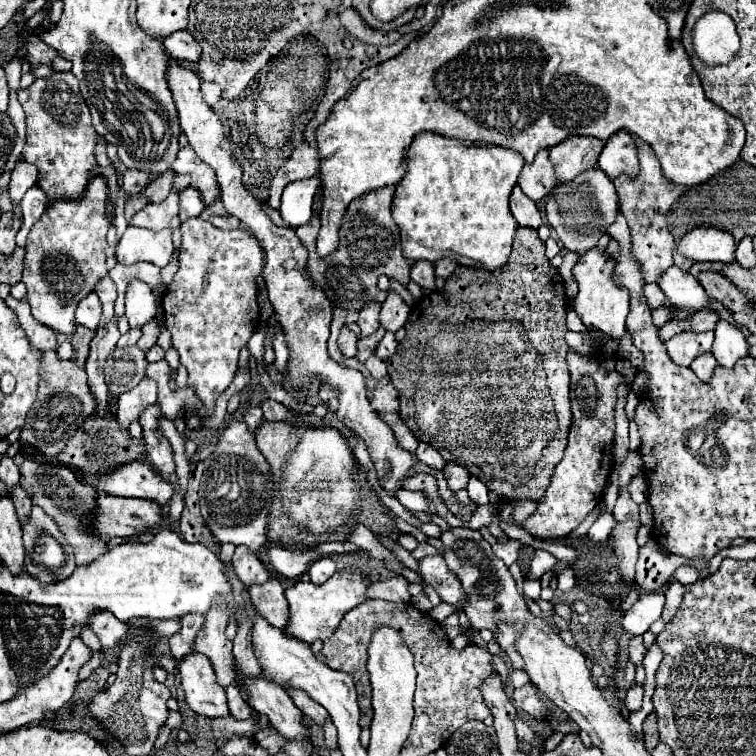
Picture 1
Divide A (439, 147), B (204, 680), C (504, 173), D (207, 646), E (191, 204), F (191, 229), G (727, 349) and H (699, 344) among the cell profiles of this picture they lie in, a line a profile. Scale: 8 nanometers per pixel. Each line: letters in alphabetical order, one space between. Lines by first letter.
A C
B
D
E
F
G
H

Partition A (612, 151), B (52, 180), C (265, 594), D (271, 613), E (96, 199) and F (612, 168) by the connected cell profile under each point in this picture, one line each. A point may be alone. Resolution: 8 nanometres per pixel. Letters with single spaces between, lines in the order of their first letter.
A F
B
C D
E

